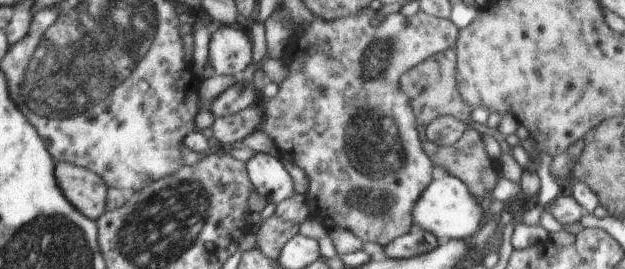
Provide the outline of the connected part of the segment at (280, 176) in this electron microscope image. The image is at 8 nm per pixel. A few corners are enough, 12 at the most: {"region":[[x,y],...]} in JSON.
{"region":[[256,153],[245,163],[254,191],[267,203],[293,196],[279,160]]}

